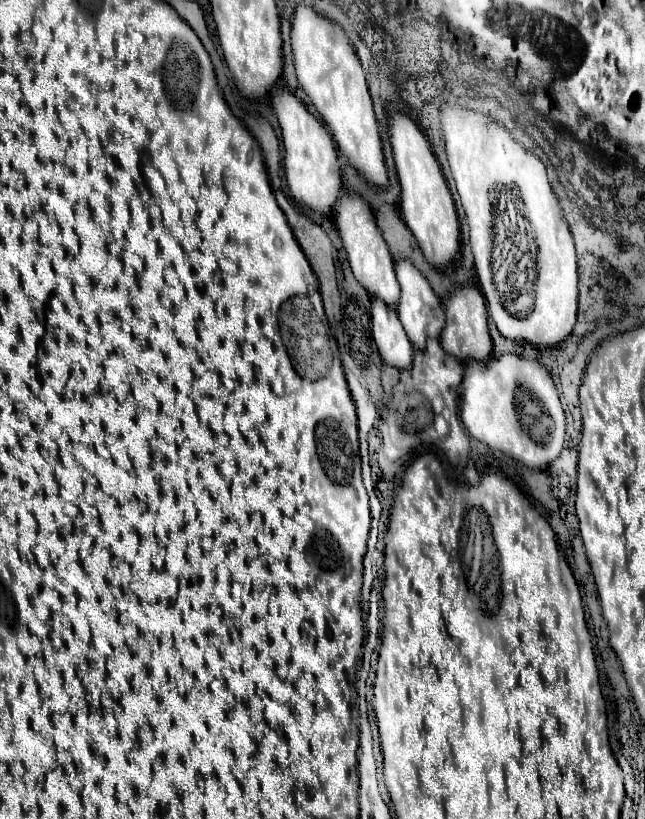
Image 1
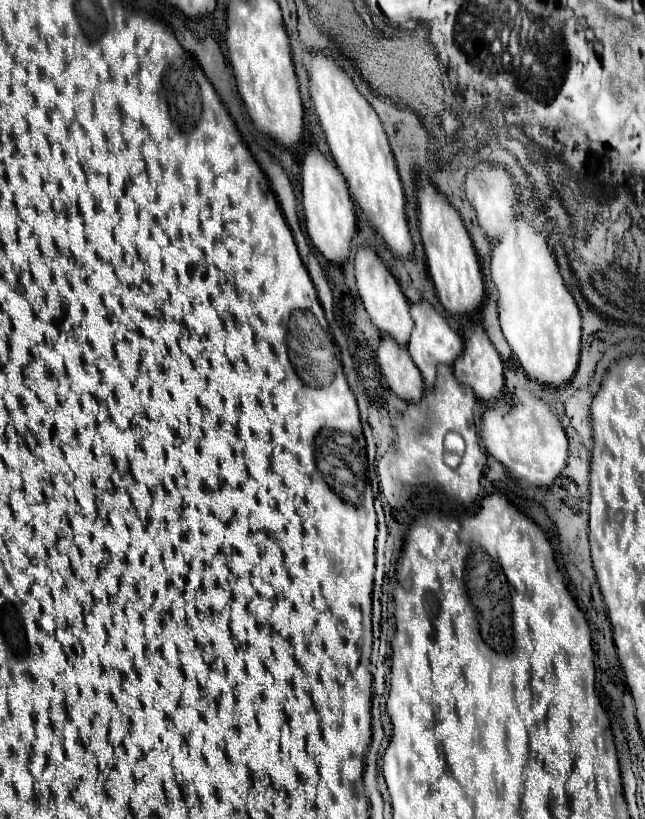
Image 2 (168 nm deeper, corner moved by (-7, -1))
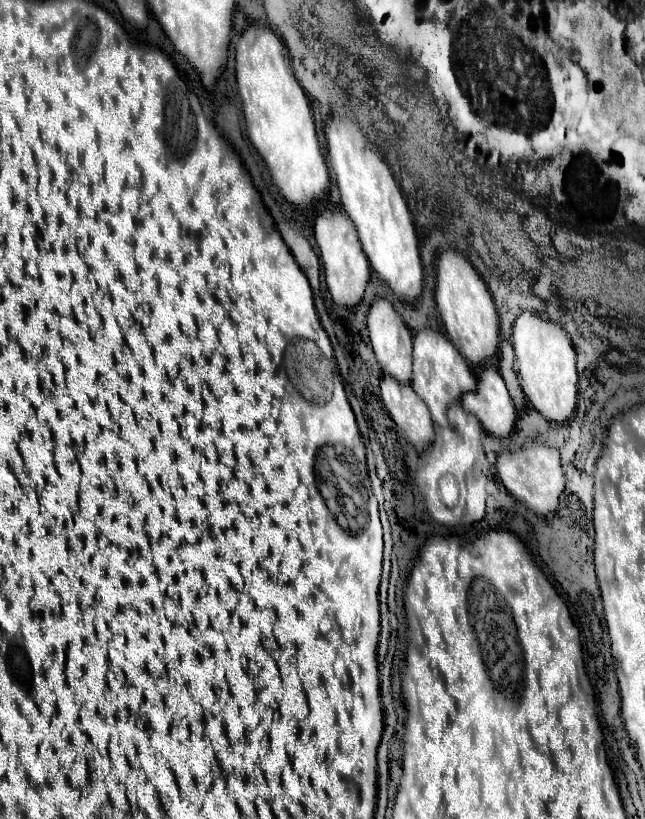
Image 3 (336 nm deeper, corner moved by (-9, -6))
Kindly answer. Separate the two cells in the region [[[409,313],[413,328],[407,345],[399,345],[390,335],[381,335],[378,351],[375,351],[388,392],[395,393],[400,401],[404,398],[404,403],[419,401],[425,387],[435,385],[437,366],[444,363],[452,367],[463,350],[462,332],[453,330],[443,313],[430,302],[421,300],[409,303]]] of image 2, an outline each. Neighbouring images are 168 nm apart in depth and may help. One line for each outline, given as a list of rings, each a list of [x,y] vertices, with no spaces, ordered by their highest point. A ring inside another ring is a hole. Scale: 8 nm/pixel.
[[[425,300],[409,303],[409,313],[413,328],[407,343],[408,352],[422,373],[425,387],[433,387],[437,376],[437,366],[444,363],[452,367],[456,358],[462,354],[462,332],[453,330],[443,313]]]
[[[381,335],[375,353],[387,381],[388,392],[395,393],[400,401],[404,398],[404,403],[419,401],[425,389],[424,379],[414,364],[407,345],[399,345],[390,335]]]

